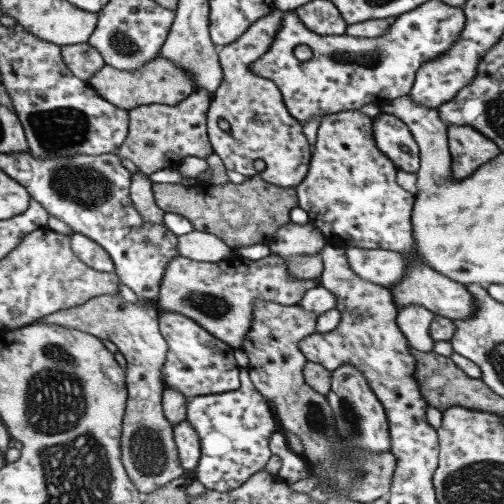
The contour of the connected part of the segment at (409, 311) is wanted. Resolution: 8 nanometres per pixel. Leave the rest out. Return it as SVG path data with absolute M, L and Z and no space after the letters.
M418 304L397 306L395 317L397 328L413 350L419 352L432 350L434 340L429 336L428 328L434 315Z

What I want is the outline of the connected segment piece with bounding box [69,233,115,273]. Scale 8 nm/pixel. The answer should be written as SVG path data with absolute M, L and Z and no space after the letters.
M78 233L69 235L69 239L70 249L83 264L97 272L114 272L111 257L96 242Z

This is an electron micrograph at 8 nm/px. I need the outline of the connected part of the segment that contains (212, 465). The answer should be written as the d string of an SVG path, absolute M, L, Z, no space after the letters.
M242 367L238 375L239 388L190 397L186 402L185 419L195 430L200 446L195 481L217 492L239 488L251 475L263 470L271 456L268 442L275 433L274 414L267 401L255 390L246 367Z

